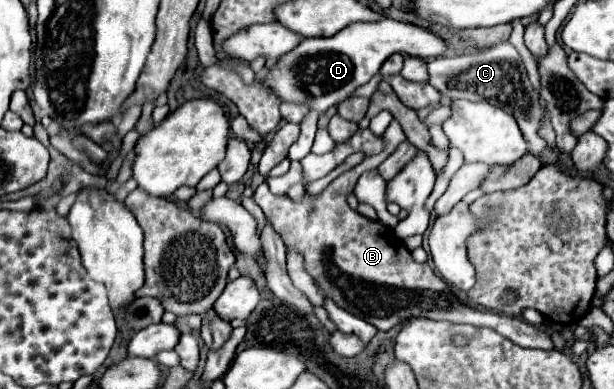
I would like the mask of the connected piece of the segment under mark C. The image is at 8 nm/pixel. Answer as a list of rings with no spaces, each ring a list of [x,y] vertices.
[[[500,43],[490,49],[454,55],[454,57],[436,57],[428,61],[430,85],[434,85],[442,95],[450,99],[468,99],[468,101],[492,101],[496,107],[510,113],[528,143],[532,155],[540,155],[546,147],[546,141],[540,137],[540,127],[544,123],[544,109],[540,105],[540,95],[532,87],[524,63],[520,61],[518,51],[510,43]]]

